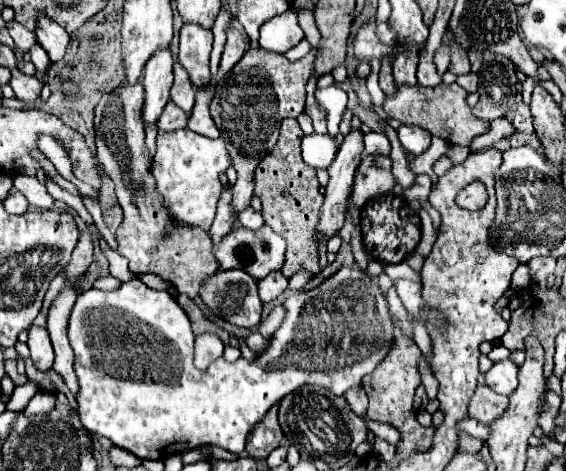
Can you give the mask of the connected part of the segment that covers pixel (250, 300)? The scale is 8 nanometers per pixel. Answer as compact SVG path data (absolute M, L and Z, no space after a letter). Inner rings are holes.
M239 269L217 271L209 279L205 279L205 283L201 285L199 295L201 295L203 303L209 307L209 311L213 315L223 317L225 321L229 321L229 323L233 323L237 327L253 329L261 321L263 301L259 299L259 293L257 293L257 281L251 275L247 275L245 271L239 271Z

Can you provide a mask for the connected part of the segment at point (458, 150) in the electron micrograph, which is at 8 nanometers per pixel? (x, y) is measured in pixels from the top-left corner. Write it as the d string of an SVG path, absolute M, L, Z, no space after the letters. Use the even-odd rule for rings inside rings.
M449 147L449 151L447 151L447 157L451 159L451 163L453 165L459 165L459 163L463 163L465 159L467 159L467 155L469 155L469 147Z

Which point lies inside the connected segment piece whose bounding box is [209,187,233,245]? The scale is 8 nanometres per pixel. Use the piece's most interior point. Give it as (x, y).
(221, 226)

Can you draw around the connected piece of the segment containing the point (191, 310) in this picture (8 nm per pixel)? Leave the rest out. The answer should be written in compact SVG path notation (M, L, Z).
M179 295L177 297L177 303L183 307L183 311L187 313L187 317L189 317L189 321L191 321L191 329L193 329L193 333L195 335L201 335L201 333L215 333L215 335L219 335L219 339L225 343L225 345L229 345L229 335L225 333L225 331L221 331L215 323L211 323L211 321L207 321L205 317L203 317L203 313L201 313L201 309L187 297L187 295Z

